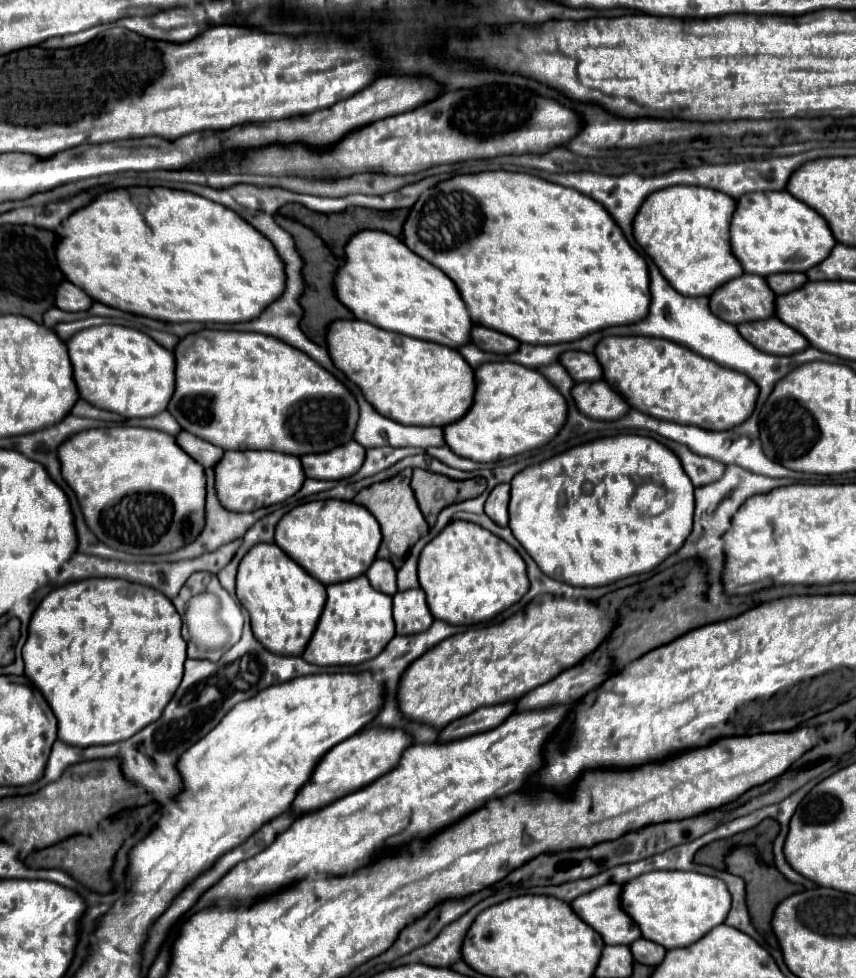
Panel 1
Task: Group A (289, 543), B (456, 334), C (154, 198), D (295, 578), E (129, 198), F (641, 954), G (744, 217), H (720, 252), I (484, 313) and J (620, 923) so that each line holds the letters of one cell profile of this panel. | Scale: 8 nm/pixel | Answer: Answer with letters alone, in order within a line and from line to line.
A
B
C E
D
F
G
H
I
J

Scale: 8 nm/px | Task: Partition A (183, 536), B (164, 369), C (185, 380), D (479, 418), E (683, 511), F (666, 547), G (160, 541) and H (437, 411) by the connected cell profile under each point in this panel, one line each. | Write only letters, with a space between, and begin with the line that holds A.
A G
B
C
D
E F
H

